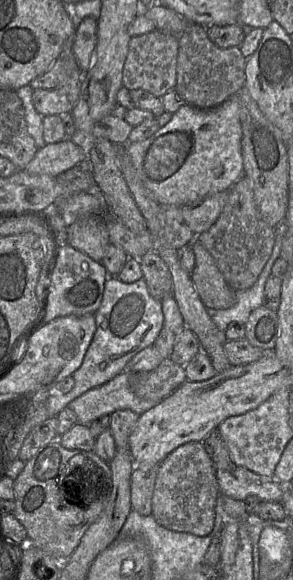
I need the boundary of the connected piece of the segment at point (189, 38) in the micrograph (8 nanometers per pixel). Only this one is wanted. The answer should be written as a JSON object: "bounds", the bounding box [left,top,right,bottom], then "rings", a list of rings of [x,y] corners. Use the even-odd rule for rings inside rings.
{"bounds":[175,22,246,109],"rings":[[[189,22],[179,38],[175,90],[186,104],[198,109],[213,109],[237,94],[246,82],[245,58],[240,47],[220,48],[207,35],[207,27]]]}

